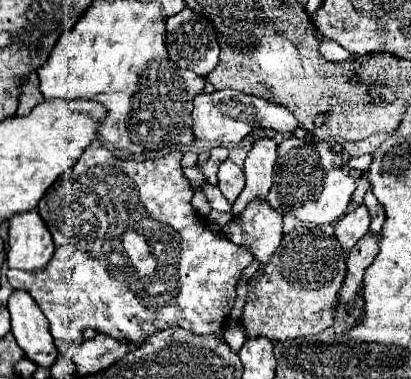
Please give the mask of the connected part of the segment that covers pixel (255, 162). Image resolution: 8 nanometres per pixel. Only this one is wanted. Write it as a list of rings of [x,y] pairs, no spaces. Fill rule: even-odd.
[[[263,136],[253,142],[243,168],[247,184],[233,204],[233,214],[239,214],[245,208],[245,204],[253,198],[263,198],[263,200],[267,198],[267,192],[273,184],[271,176],[275,158],[277,158],[277,142],[273,138]]]

